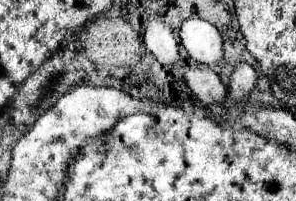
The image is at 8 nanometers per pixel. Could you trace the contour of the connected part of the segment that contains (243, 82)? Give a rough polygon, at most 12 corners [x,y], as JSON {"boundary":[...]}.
{"boundary":[[248,63],[234,69],[228,91],[244,103],[258,83],[258,73]]}

